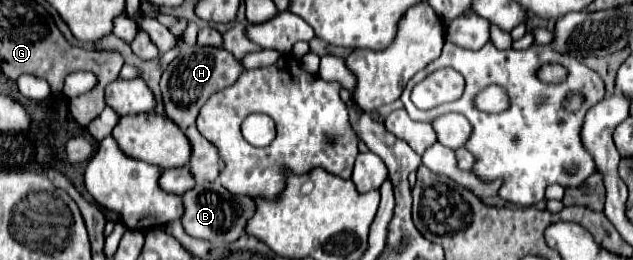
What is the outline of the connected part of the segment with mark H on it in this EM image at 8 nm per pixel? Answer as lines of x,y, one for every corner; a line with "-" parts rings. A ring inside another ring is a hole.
182,47
178,57
164,69
162,79
160,79
160,95
164,101
164,115
168,119
172,119
182,131
188,129
190,125
194,125
204,101
212,93
232,85
232,81
236,81
236,77
240,73
242,73
242,65
226,49

